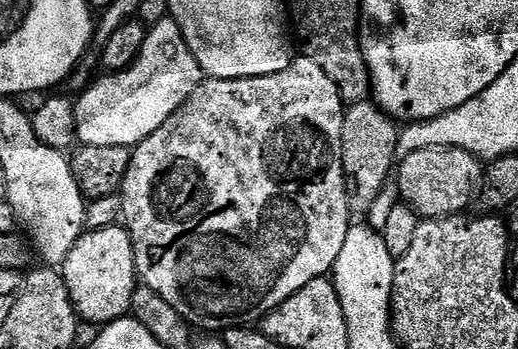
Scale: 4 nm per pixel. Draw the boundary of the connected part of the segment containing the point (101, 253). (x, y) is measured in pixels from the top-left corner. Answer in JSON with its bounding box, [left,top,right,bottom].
[59,226,139,326]

